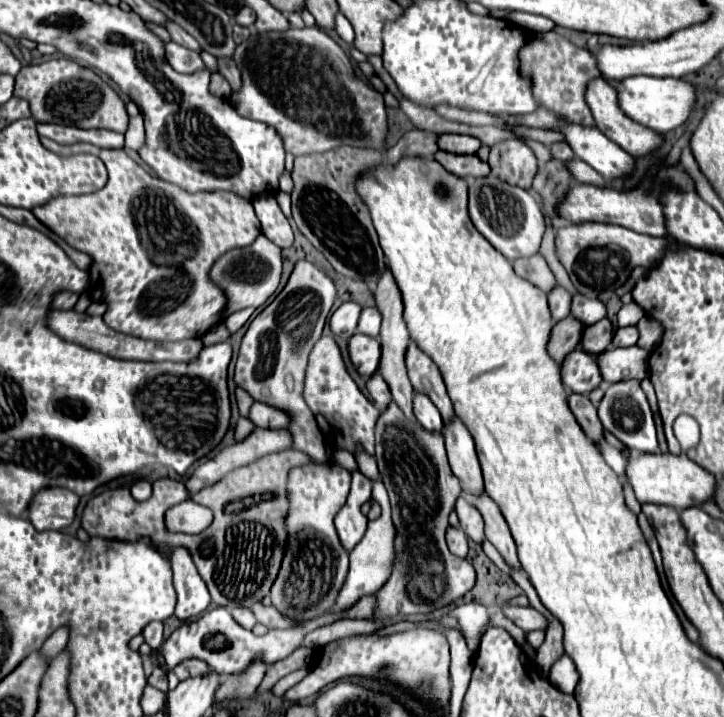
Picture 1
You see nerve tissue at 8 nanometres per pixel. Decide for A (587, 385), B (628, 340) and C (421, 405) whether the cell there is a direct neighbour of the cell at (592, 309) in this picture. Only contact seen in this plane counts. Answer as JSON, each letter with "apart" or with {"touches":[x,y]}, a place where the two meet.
{"A":"apart","B":"apart","C":"apart"}

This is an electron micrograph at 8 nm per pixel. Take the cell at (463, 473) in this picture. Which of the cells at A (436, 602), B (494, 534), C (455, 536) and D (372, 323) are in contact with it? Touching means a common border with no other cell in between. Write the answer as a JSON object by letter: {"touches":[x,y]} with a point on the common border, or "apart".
{"A":{"touches":[449,464]},"B":{"touches":[475,495]},"C":"apart","D":"apart"}

